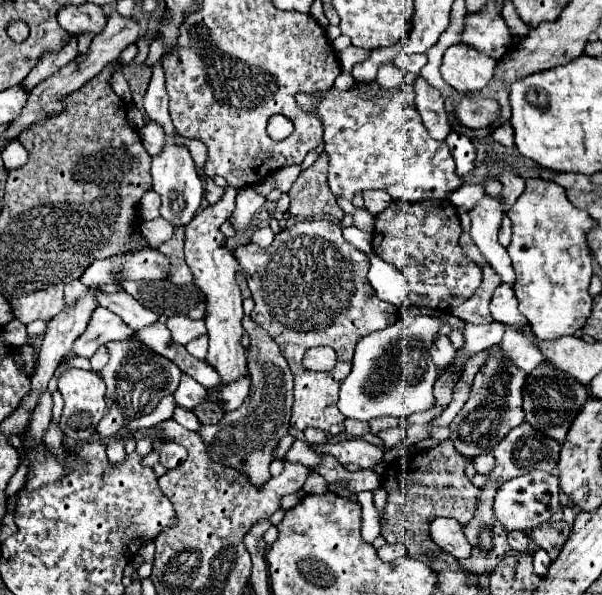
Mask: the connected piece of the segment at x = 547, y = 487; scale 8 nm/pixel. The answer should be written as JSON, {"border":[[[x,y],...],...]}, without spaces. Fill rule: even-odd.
{"border":[[[531,471],[523,477],[515,477],[509,483],[503,483],[495,495],[495,515],[503,523],[507,531],[527,531],[551,519],[551,515],[559,509],[559,485],[553,473]]]}

